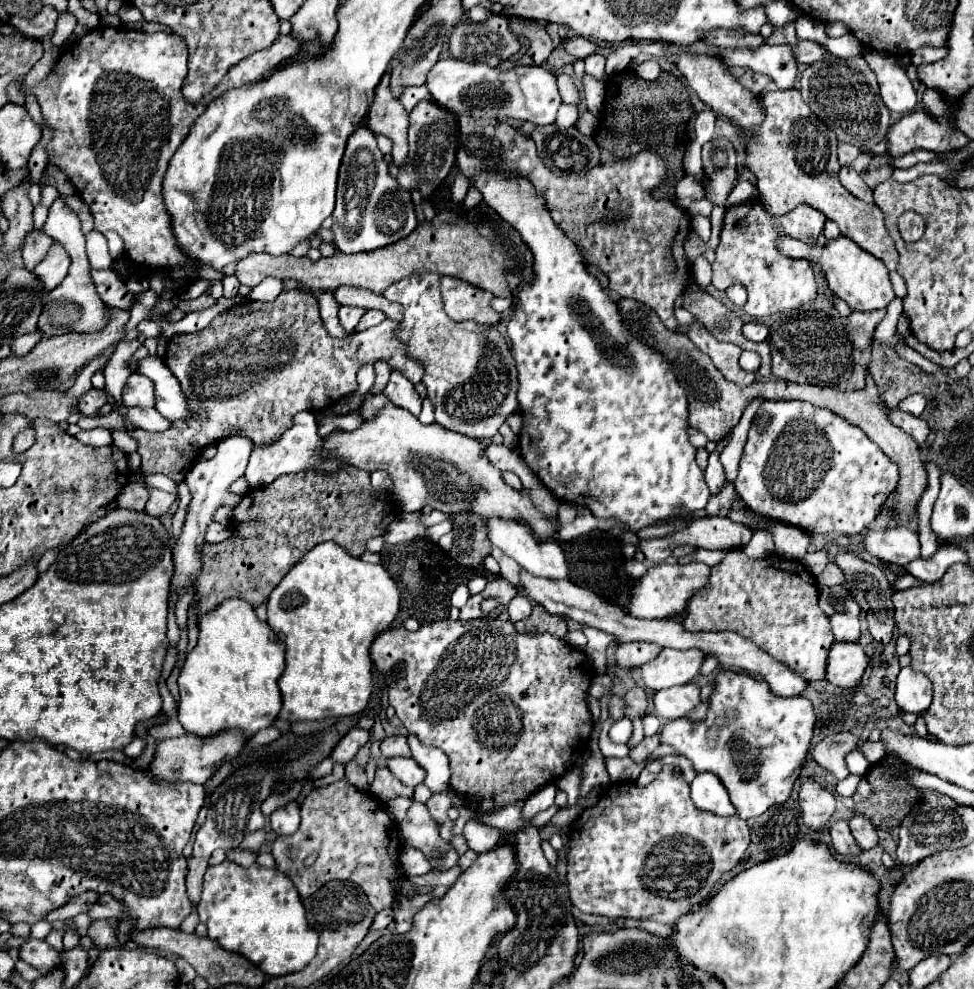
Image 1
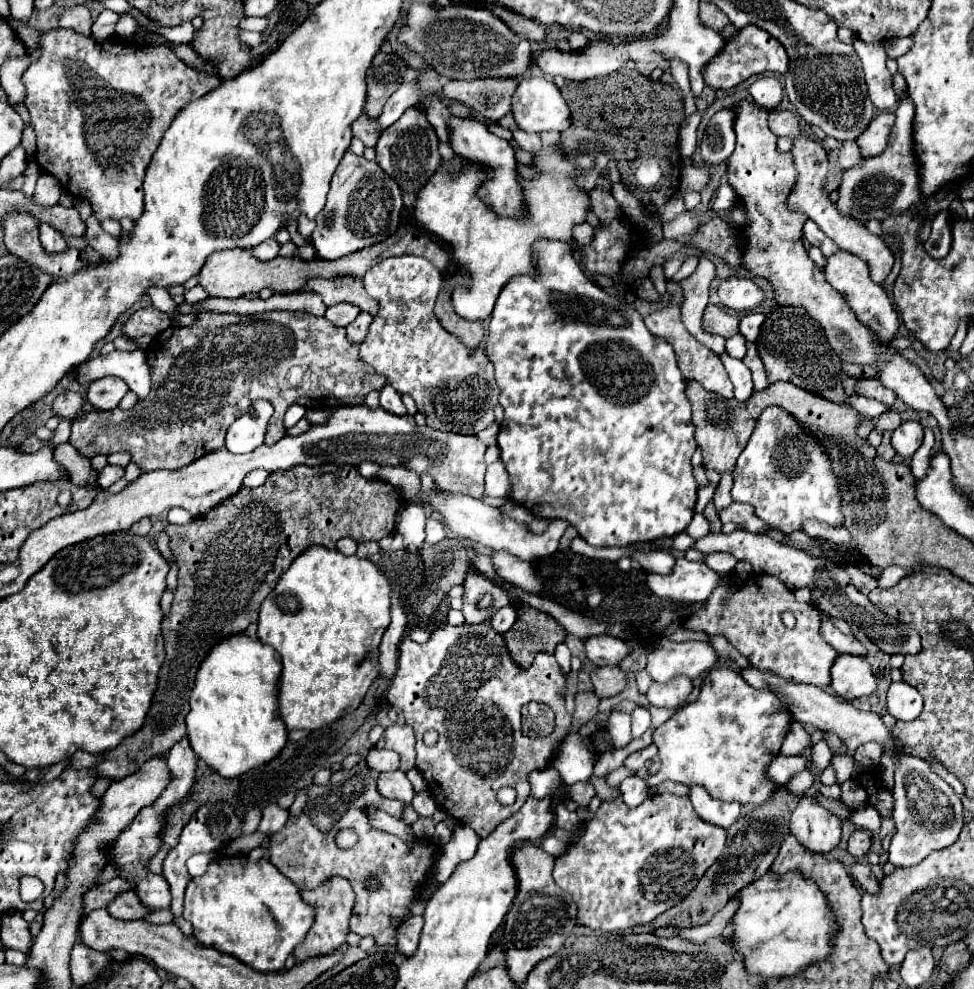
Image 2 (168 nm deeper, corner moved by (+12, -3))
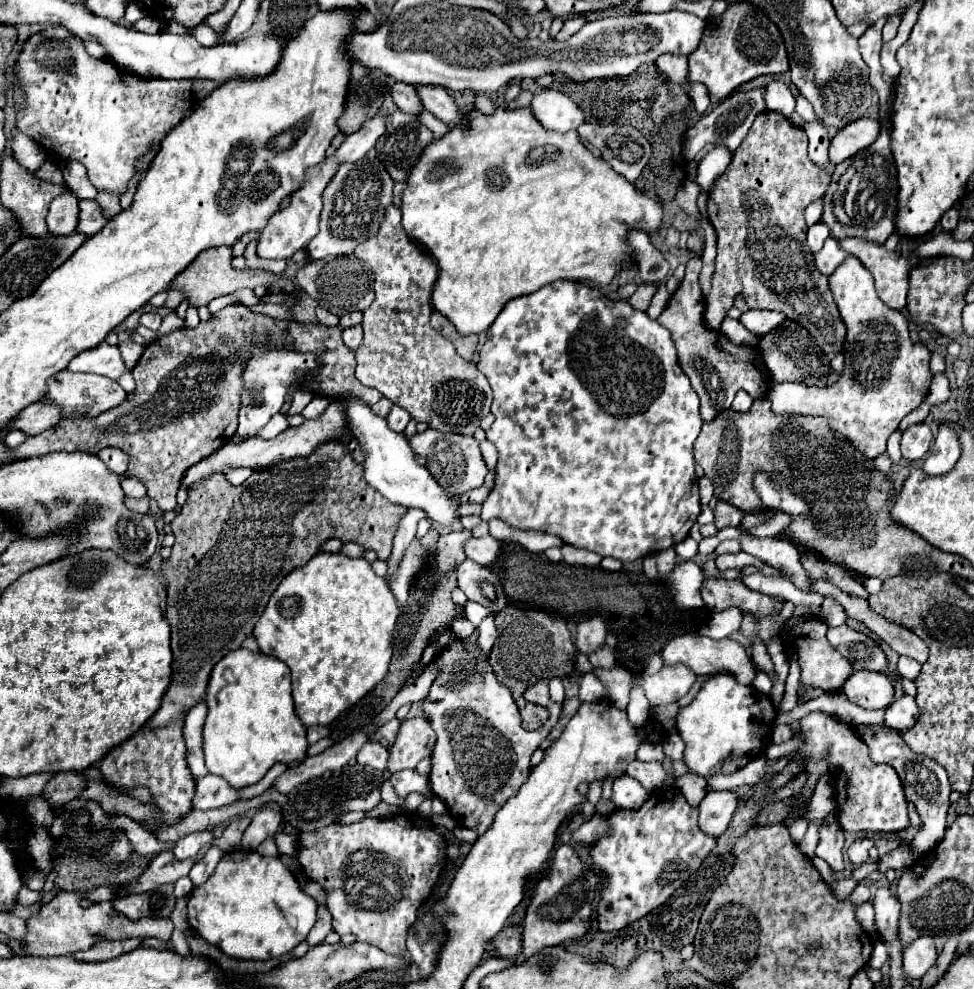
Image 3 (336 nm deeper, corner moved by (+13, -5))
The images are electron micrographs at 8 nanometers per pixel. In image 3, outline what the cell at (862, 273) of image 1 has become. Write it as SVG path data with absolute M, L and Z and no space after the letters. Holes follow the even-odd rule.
M848 256L840 268L836 268L828 276L828 284L834 296L834 302L838 304L840 316L848 328L846 344L844 344L844 358L846 368L842 372L842 378L828 386L828 388L804 388L802 384L778 384L770 382L768 386L768 398L772 402L772 410L776 414L802 414L802 416L826 416L830 418L830 428L836 430L838 438L852 442L858 450L866 454L866 458L876 458L886 450L888 436L898 428L900 420L918 408L922 404L924 392L930 384L930 352L928 348L920 348L918 344L910 342L908 336L908 322L902 312L892 310L880 302L872 274L868 274L868 268L860 264L856 256Z

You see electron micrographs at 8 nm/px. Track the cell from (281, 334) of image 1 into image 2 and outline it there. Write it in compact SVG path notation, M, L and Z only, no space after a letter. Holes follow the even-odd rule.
M205 310L199 320L193 326L171 326L165 332L161 332L161 336L155 336L149 344L149 348L145 350L145 360L147 366L151 370L151 392L147 398L139 400L131 410L121 410L121 408L113 408L113 410L91 410L91 412L81 412L73 422L71 422L71 436L69 436L69 444L73 444L81 456L85 458L93 458L97 454L113 454L113 452L129 452L133 454L133 462L141 466L143 472L151 472L151 470L177 470L183 468L187 464L191 464L193 460L201 458L207 452L213 452L217 448L223 448L225 442L225 432L229 430L229 426L241 418L251 402L255 398L269 398L271 404L275 406L275 414L269 420L269 430L267 430L267 444L275 444L283 438L283 414L291 404L301 404L307 408L337 408L337 406L355 406L355 404L363 404L365 396L373 390L381 390L385 386L385 378L377 376L377 372L369 372L369 368L365 368L365 364L361 364L361 360L357 358L357 344L351 344L345 336L345 328L333 326L327 318L317 318L313 314L305 314L305 312L263 312L263 314L251 314L251 316L239 316L239 314L219 314L219 312L211 312Z

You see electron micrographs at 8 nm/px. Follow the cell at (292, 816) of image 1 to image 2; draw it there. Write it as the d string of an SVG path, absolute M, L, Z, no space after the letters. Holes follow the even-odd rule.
M269 804L263 808L263 818L261 818L261 824L257 830L267 832L267 834L275 834L287 824L287 818L289 818L287 810L279 808L277 804Z

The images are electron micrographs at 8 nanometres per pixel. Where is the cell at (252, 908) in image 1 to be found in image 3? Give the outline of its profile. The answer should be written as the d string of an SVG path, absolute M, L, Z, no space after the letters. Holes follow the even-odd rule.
M232 850L222 856L212 876L188 896L188 924L208 944L236 960L272 960L296 948L316 922L318 902L304 894L288 870L276 858L264 858L254 850Z

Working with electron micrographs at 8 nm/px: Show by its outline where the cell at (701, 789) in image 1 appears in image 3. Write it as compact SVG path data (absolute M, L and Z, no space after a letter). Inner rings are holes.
M710 790L698 806L700 830L710 836L724 834L736 808L738 808L738 794L734 790L728 790L728 792Z

